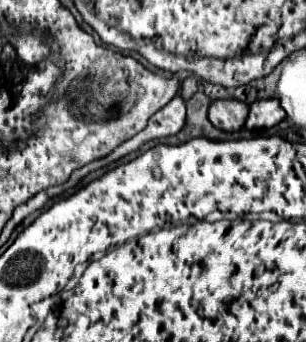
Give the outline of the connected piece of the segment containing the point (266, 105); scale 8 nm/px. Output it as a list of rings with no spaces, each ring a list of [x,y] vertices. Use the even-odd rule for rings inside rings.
[[[277,98],[255,100],[249,106],[249,116],[247,116],[245,128],[247,130],[253,130],[253,128],[273,128],[283,118],[285,118],[285,110],[281,108]]]

